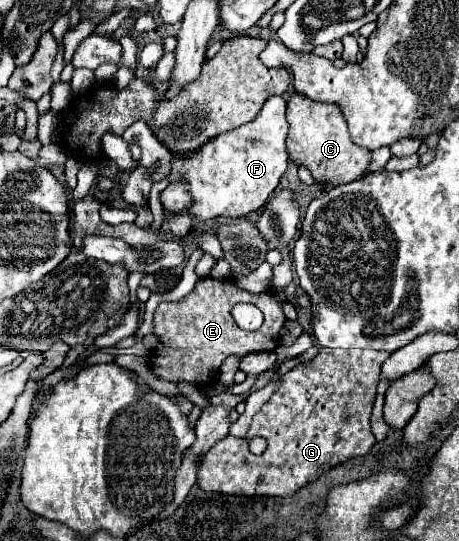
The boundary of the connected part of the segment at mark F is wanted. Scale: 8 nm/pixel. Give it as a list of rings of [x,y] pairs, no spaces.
[[[270,96],[252,122],[212,138],[192,156],[180,156],[172,168],[170,180],[176,182],[184,176],[190,182],[192,208],[188,212],[202,220],[218,216],[242,218],[264,206],[288,166],[284,146],[286,134],[286,102],[282,96]]]

